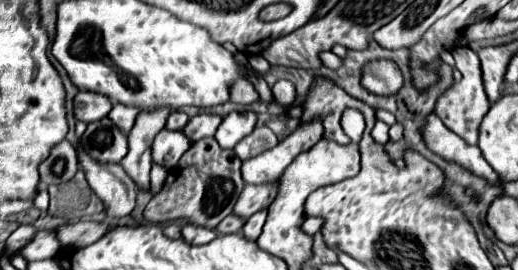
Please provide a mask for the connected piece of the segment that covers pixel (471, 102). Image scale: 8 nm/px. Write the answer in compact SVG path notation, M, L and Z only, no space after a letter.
M455 48L453 56L455 56L455 68L459 72L463 72L463 78L457 84L453 84L453 88L449 88L449 92L445 92L445 96L441 96L441 100L437 100L435 114L439 118L447 120L447 128L453 130L455 134L459 134L467 144L477 144L479 124L491 108L491 102L485 94L485 86L481 80L481 62L477 60L477 54L471 48Z

